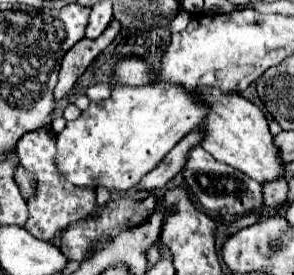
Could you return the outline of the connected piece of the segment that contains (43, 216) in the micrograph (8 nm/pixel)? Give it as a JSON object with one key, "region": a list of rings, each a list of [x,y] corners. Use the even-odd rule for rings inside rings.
{"region":[[[38,130],[38,132],[30,132],[30,134],[22,136],[22,140],[18,140],[16,152],[18,152],[18,158],[20,158],[22,166],[28,172],[36,174],[36,178],[38,178],[36,196],[28,202],[30,218],[26,222],[26,230],[32,236],[50,242],[60,228],[66,228],[72,222],[84,220],[84,218],[88,218],[88,216],[92,216],[96,212],[96,194],[94,194],[92,188],[74,188],[72,184],[64,182],[58,176],[58,170],[54,166],[56,142],[46,130]]]}

